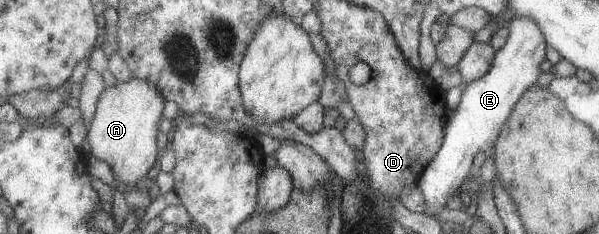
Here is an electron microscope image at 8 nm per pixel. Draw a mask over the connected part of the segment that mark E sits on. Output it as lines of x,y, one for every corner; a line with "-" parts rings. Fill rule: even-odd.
517,16
507,26
510,33
507,43
496,51
491,71
481,79
464,85
461,102
455,111
449,113
444,141
421,174
417,186
424,196
425,216
436,218
440,209
447,208
447,198
457,193
467,178
472,178
475,156
480,152
489,155
513,106
529,86
537,83
538,76
542,74
540,65
546,59
547,44
539,26
527,16

